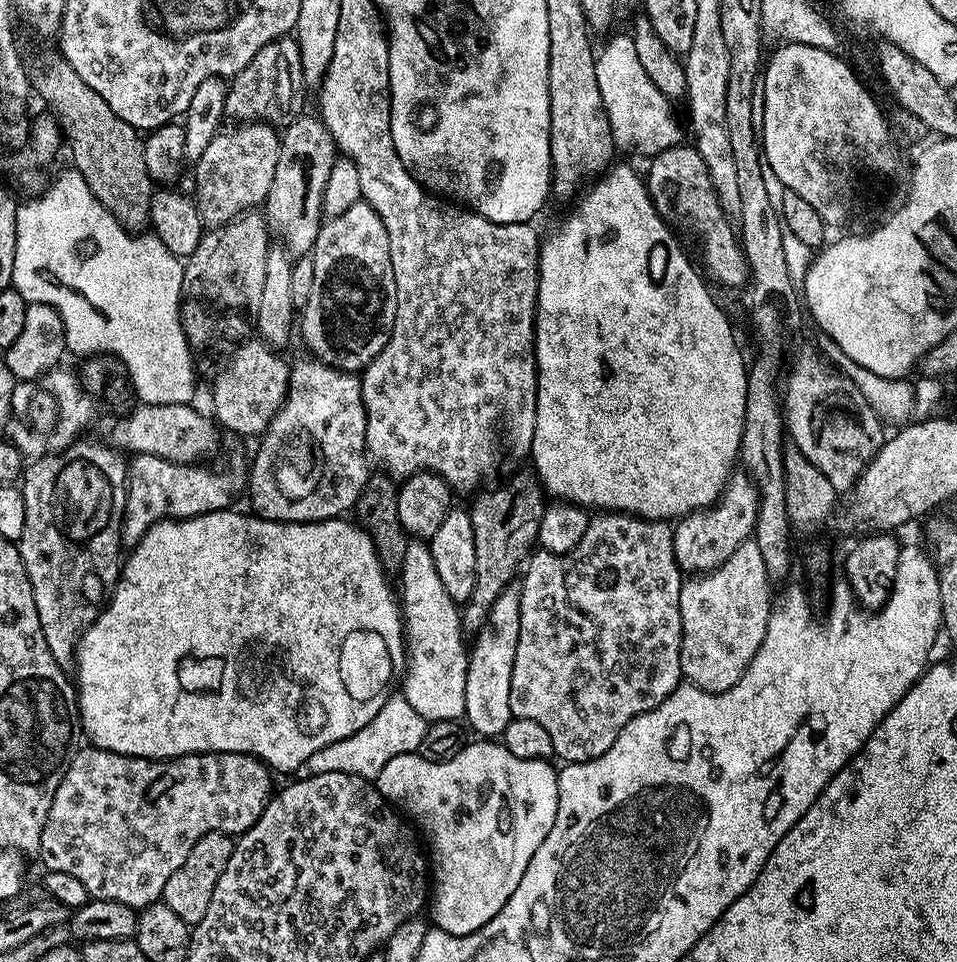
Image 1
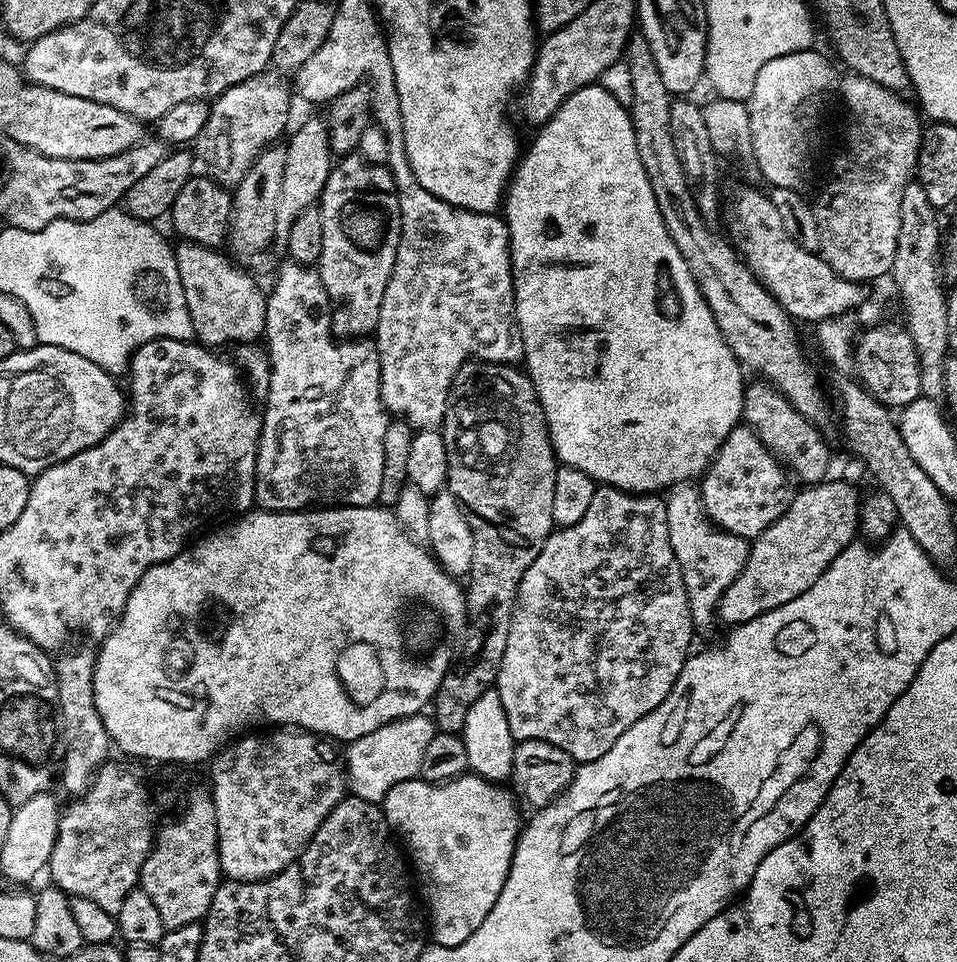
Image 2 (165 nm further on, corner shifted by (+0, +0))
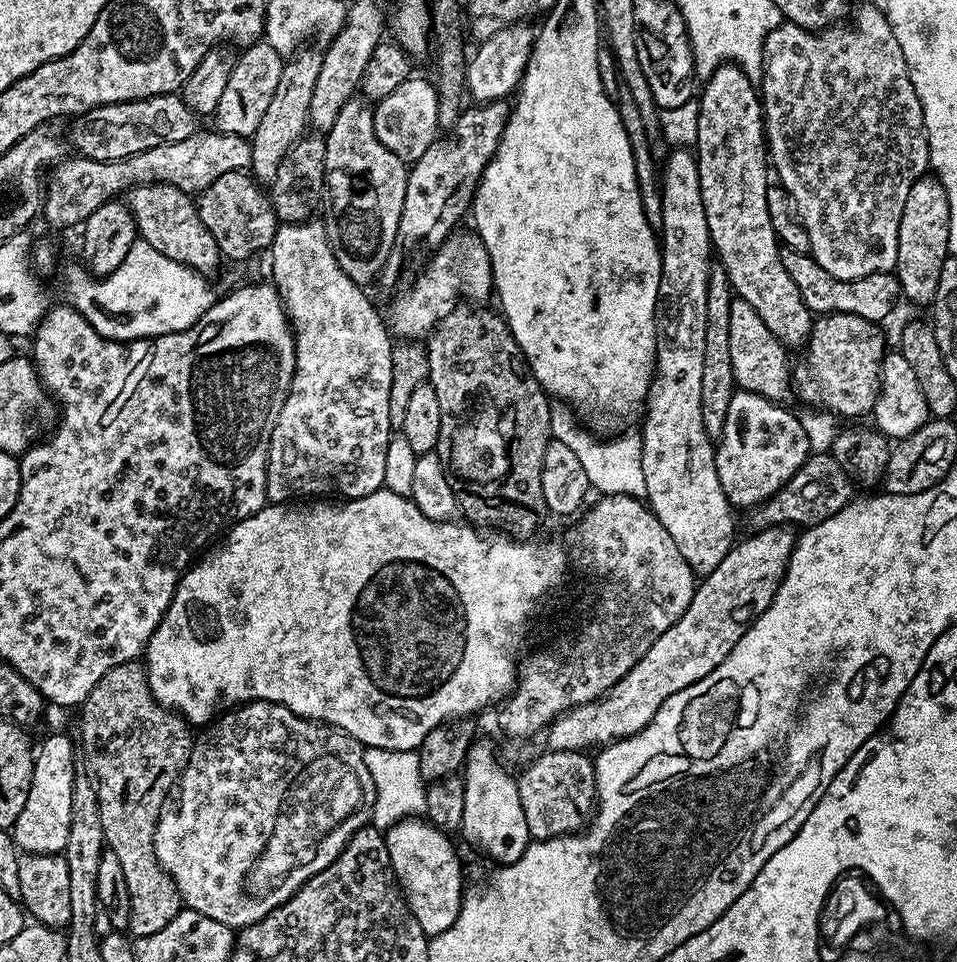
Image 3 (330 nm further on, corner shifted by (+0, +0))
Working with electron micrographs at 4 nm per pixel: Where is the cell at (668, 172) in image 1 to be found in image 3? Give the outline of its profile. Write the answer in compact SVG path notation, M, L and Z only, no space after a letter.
M781 251L780 257L786 266L786 274L794 278L794 286L802 294L806 306L813 314L841 312L842 314L854 314L861 318L875 322L883 322L892 312L896 299L901 299L899 282L892 272L875 272L869 276L863 276L857 280L843 280L834 278L813 256L807 252Z

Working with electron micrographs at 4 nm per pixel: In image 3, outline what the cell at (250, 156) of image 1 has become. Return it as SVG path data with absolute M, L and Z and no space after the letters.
M267 42L247 45L241 52L244 53L236 56L236 65L234 70L230 70L230 78L216 107L214 128L218 132L232 132L236 136L248 138L254 130L258 130L262 114L266 114L270 107L270 98L274 98L278 78L282 78L285 57Z

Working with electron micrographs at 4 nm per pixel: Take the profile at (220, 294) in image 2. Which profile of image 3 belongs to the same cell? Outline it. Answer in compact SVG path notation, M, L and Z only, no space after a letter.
M138 184L127 193L126 203L132 211L139 239L154 246L158 254L166 254L174 262L184 264L201 274L209 274L222 264L218 242L198 218L196 201L189 193L169 184Z

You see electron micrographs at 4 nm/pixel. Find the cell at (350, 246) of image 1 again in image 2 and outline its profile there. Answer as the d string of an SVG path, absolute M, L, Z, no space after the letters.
M359 154L341 156L326 178L318 207L322 214L322 254L318 271L328 295L332 314L332 334L336 338L368 338L378 326L382 298L394 270L400 245L400 199L391 172L382 164L371 164Z

